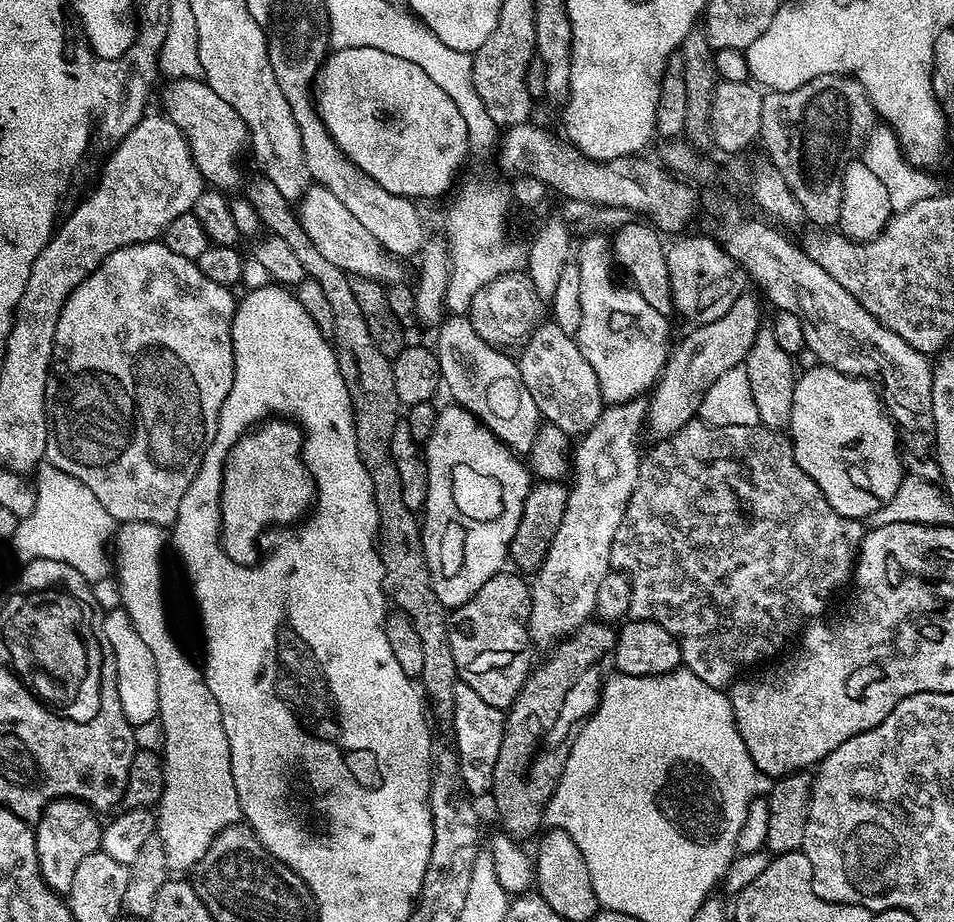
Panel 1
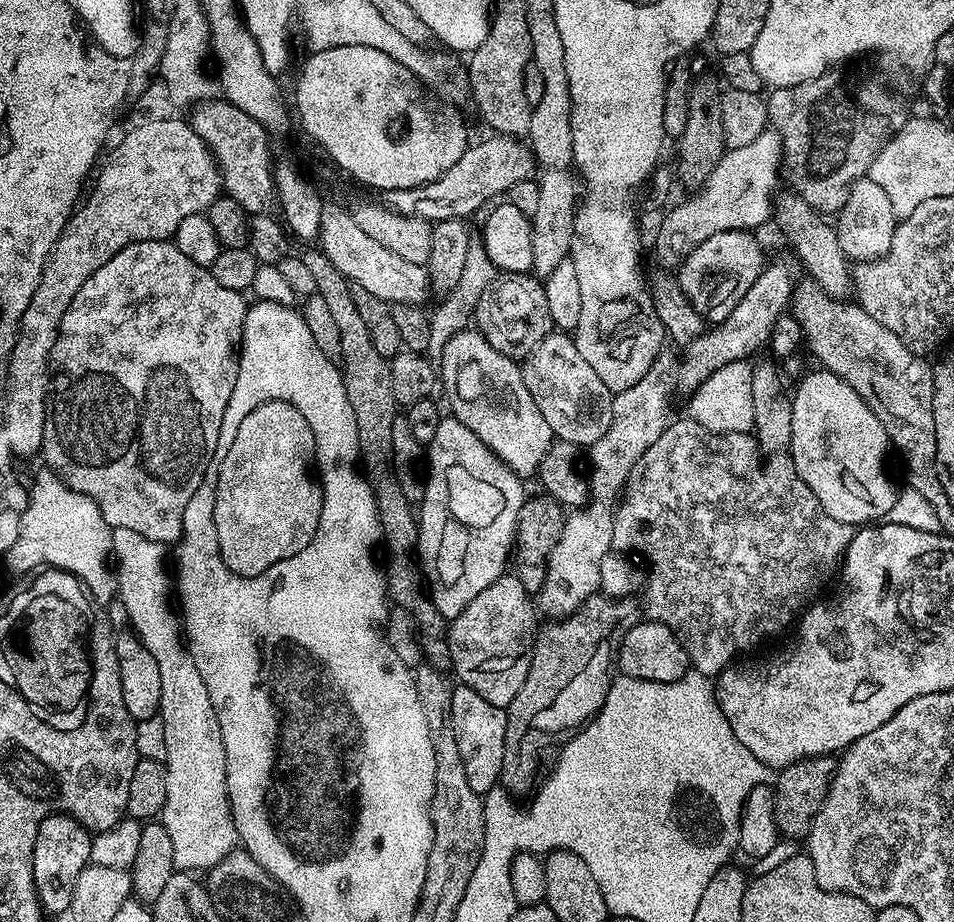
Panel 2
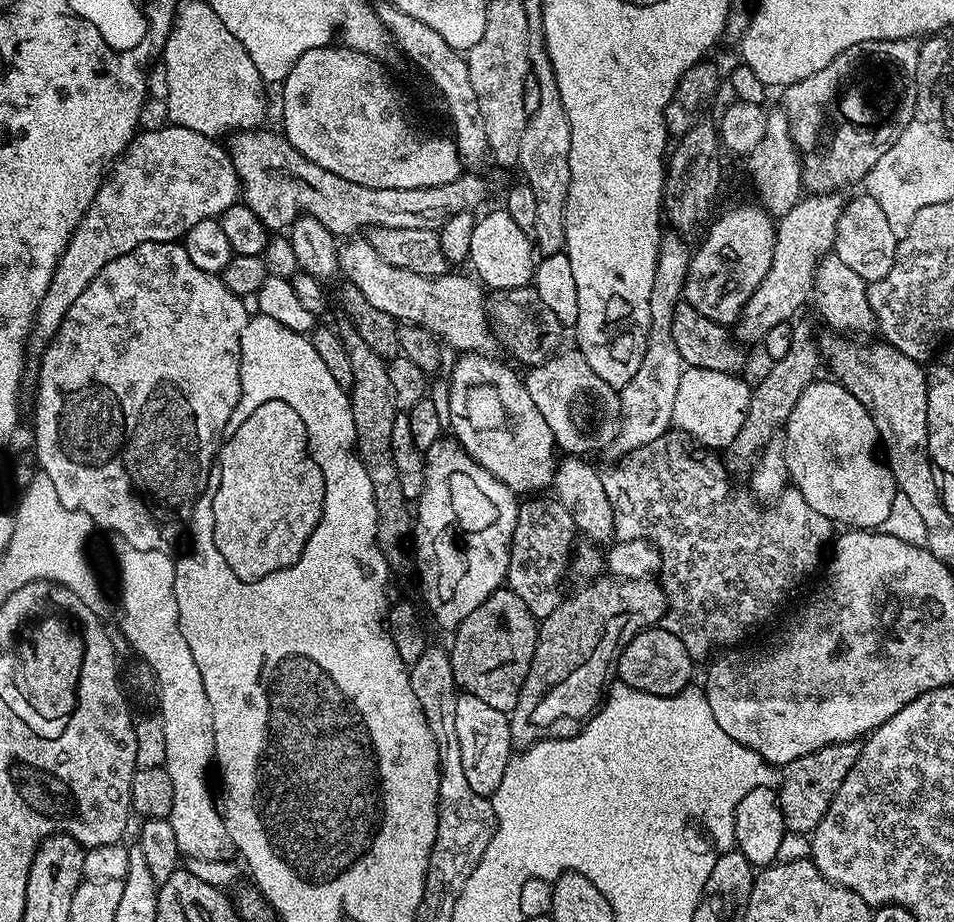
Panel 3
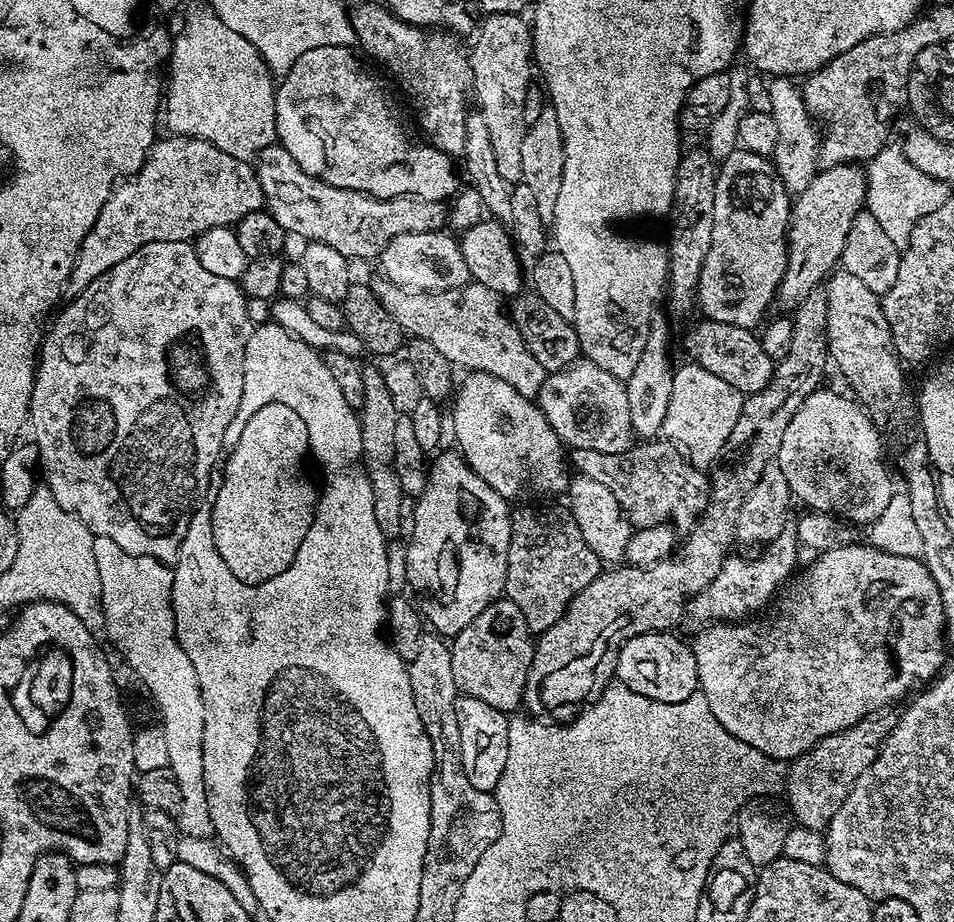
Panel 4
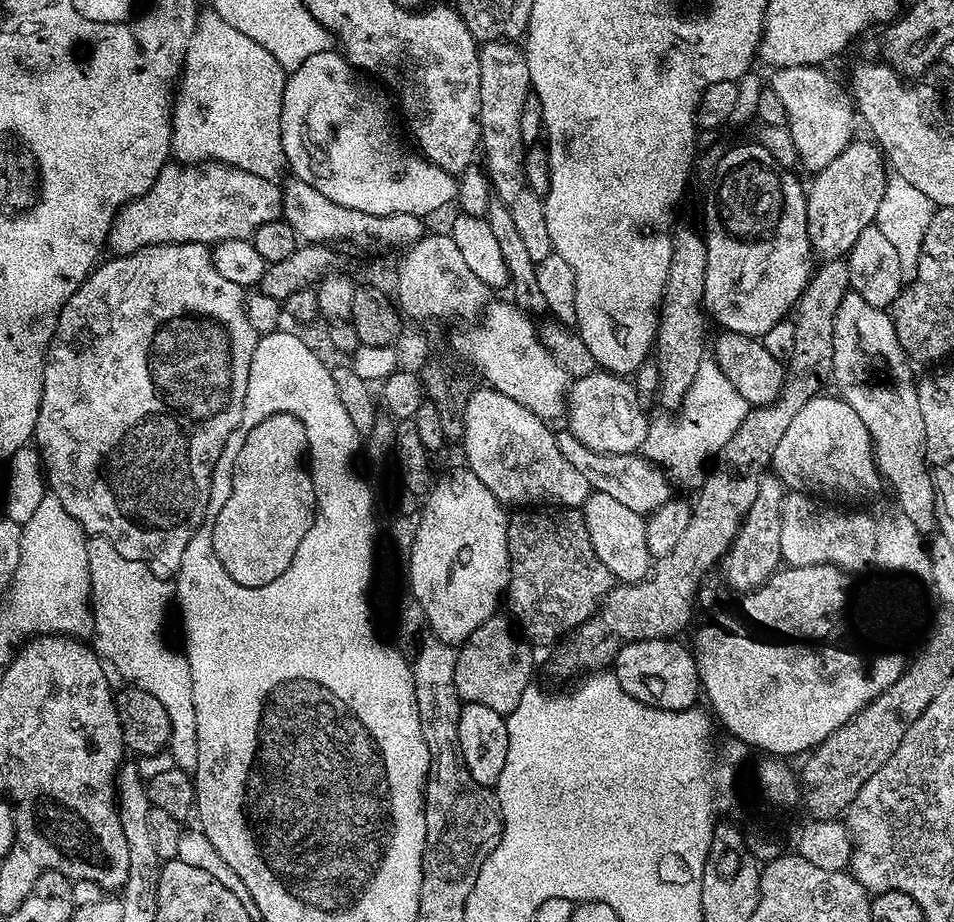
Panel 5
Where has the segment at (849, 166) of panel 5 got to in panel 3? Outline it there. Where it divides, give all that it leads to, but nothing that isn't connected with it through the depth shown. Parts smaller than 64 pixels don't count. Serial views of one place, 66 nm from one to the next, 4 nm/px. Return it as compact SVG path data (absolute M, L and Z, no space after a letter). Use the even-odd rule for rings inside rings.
M839 191L805 195L775 221L776 241L770 270L766 270L766 278L762 278L758 290L750 294L750 302L746 302L734 325L734 336L739 343L745 346L759 345L773 326L778 326L778 322L791 321L807 300L809 303L820 257L822 253L831 253L836 243L838 222L846 203L845 197L840 196L843 195Z

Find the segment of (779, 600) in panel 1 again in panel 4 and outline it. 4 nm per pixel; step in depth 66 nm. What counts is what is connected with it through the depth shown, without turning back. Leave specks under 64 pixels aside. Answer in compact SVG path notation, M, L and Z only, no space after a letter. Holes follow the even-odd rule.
M652 438L647 442L637 443L618 454L602 454L602 450L574 448L570 452L570 464L579 475L589 476L594 478L594 482L602 482L602 486L607 486L614 494L614 498L618 498L622 510L636 528L671 522L677 529L688 530L703 517L708 505L709 477L697 468L671 440ZM785 530L776 540L770 541L761 551L761 556L747 560L744 556L729 555L724 565L703 592L688 601L689 617L700 622L739 622L763 613L773 603L774 597L792 579L797 571L796 548L798 540L791 531Z

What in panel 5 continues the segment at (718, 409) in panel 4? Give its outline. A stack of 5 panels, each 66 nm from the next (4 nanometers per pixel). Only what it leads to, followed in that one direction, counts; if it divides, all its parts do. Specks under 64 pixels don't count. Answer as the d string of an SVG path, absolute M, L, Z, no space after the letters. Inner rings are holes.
M706 358L694 374L690 390L686 390L678 409L680 417L677 420L653 419L649 423L643 455L653 464L663 465L669 473L672 471L684 484L690 483L691 480L699 481L705 475L709 461L720 453L722 446L726 446L730 438L734 438L749 410L750 406L742 398L742 394L734 390L734 382L730 382L730 378L722 374L715 359Z

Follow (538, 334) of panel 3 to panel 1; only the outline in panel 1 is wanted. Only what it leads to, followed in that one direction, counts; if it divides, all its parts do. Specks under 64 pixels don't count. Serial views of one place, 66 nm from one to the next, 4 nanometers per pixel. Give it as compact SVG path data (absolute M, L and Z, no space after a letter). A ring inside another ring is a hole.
M515 271L482 286L471 299L467 313L472 327L488 346L509 353L521 347L540 323L540 309L542 303L531 278L524 272Z

